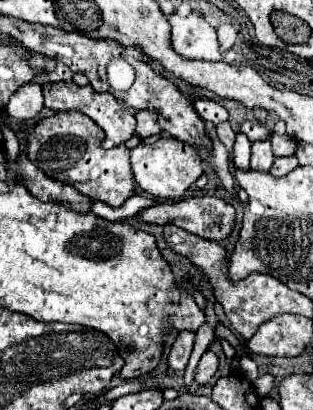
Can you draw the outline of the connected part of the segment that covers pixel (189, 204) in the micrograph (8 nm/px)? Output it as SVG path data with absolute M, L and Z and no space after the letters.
M202 196L202 198L184 198L174 204L156 204L152 208L142 208L138 212L138 220L146 224L176 224L184 228L190 234L196 234L206 240L222 240L226 238L234 228L234 216L236 210L232 204L214 198L214 196Z

